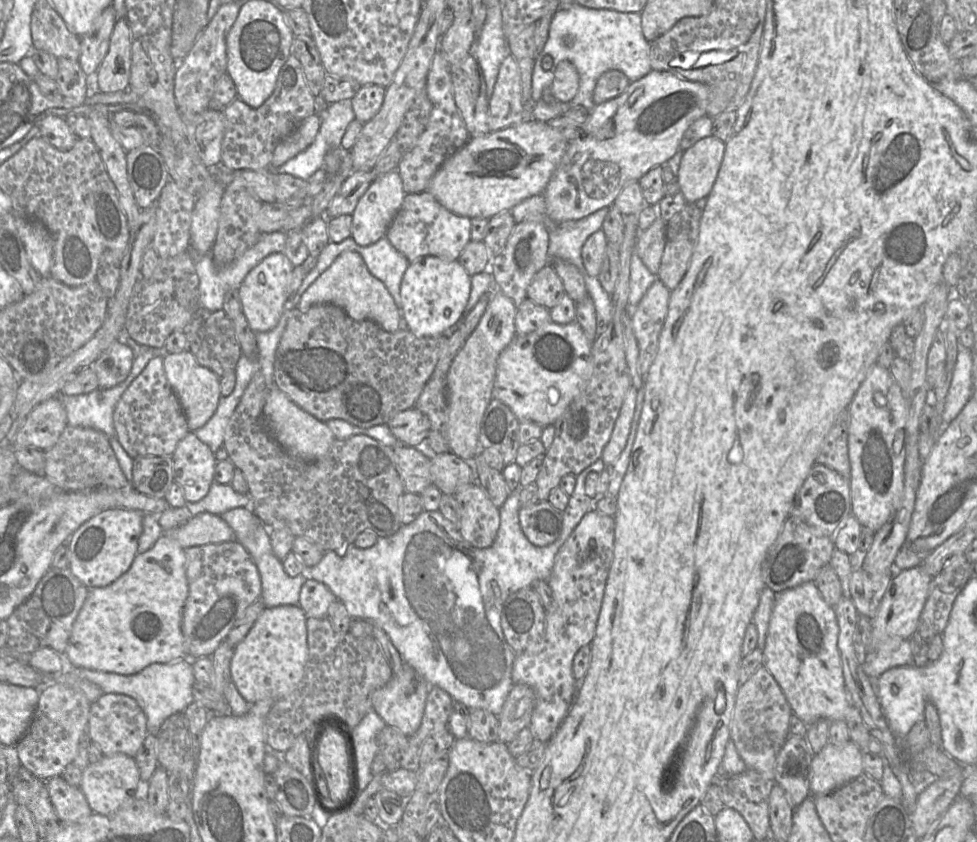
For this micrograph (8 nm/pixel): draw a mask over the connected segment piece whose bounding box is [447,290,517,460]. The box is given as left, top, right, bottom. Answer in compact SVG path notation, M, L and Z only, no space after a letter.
M498 290L490 294L490 302L476 329L465 339L447 374L448 441L452 453L472 460L480 450L479 433L483 415L494 388L500 353L517 335L517 306Z

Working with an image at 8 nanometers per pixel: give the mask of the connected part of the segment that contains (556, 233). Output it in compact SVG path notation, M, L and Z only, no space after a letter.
M602 208L577 221L566 221L552 227L549 235L548 254L552 260L561 260L585 271L582 260L582 247L586 240L602 229L609 208Z

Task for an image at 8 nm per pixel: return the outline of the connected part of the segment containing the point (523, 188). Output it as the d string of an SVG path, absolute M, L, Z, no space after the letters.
M533 118L470 138L439 168L426 191L446 209L459 215L490 219L526 198L542 195L568 144L548 122Z

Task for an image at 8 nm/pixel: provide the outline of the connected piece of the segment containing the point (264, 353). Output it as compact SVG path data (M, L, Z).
M294 308L284 309L275 328L266 332L255 332L259 351L261 373L268 385L274 385L273 372L277 347L289 320L289 312Z

